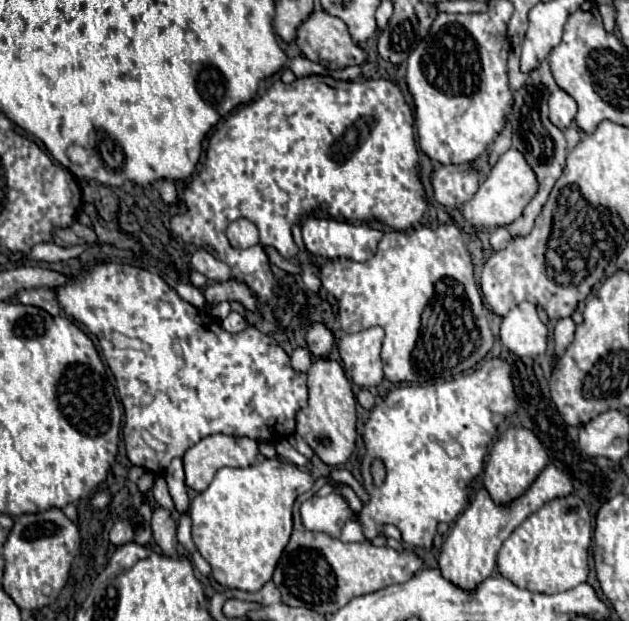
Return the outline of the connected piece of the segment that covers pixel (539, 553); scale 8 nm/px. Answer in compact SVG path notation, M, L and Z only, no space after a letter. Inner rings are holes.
M575 494L547 502L531 514L513 534L503 542L497 568L499 574L519 588L541 594L557 594L575 588L589 578L589 546L593 538L591 516L583 500Z

